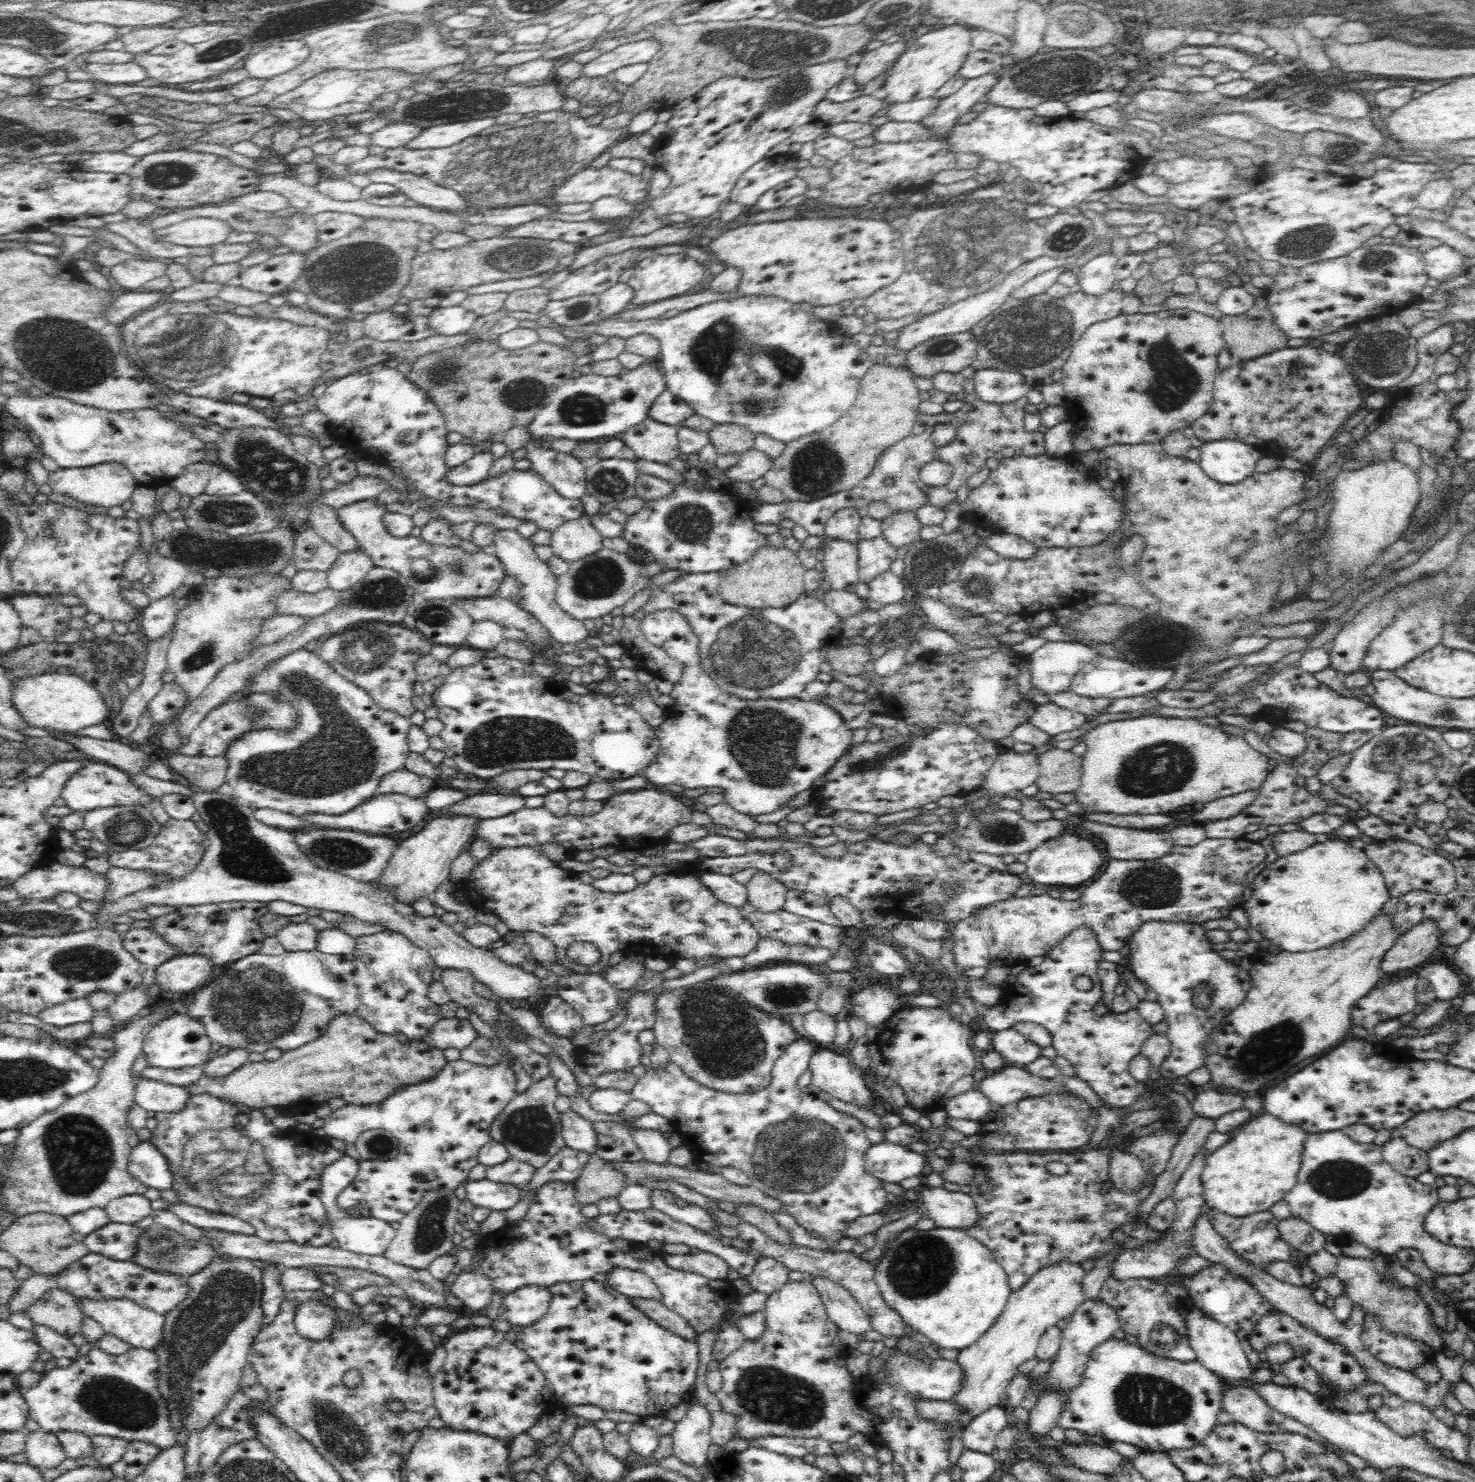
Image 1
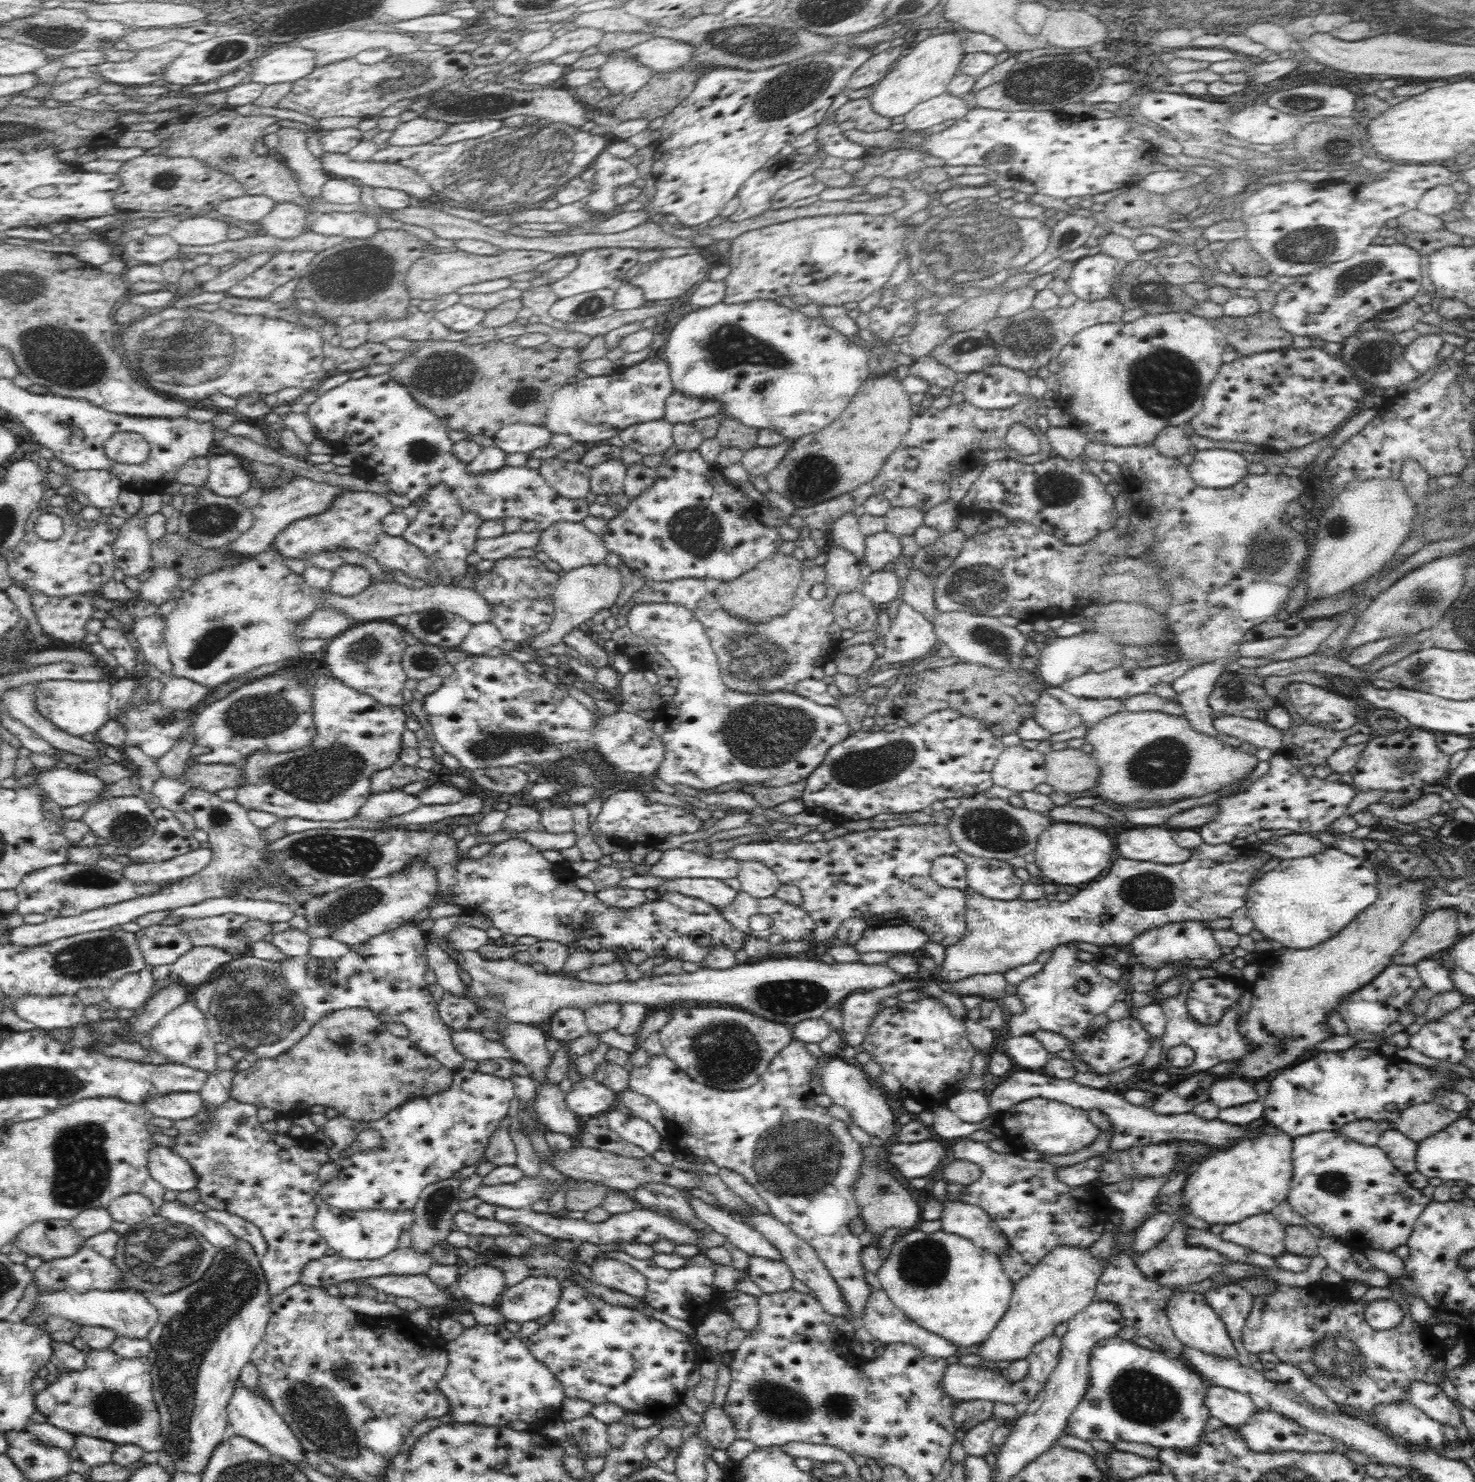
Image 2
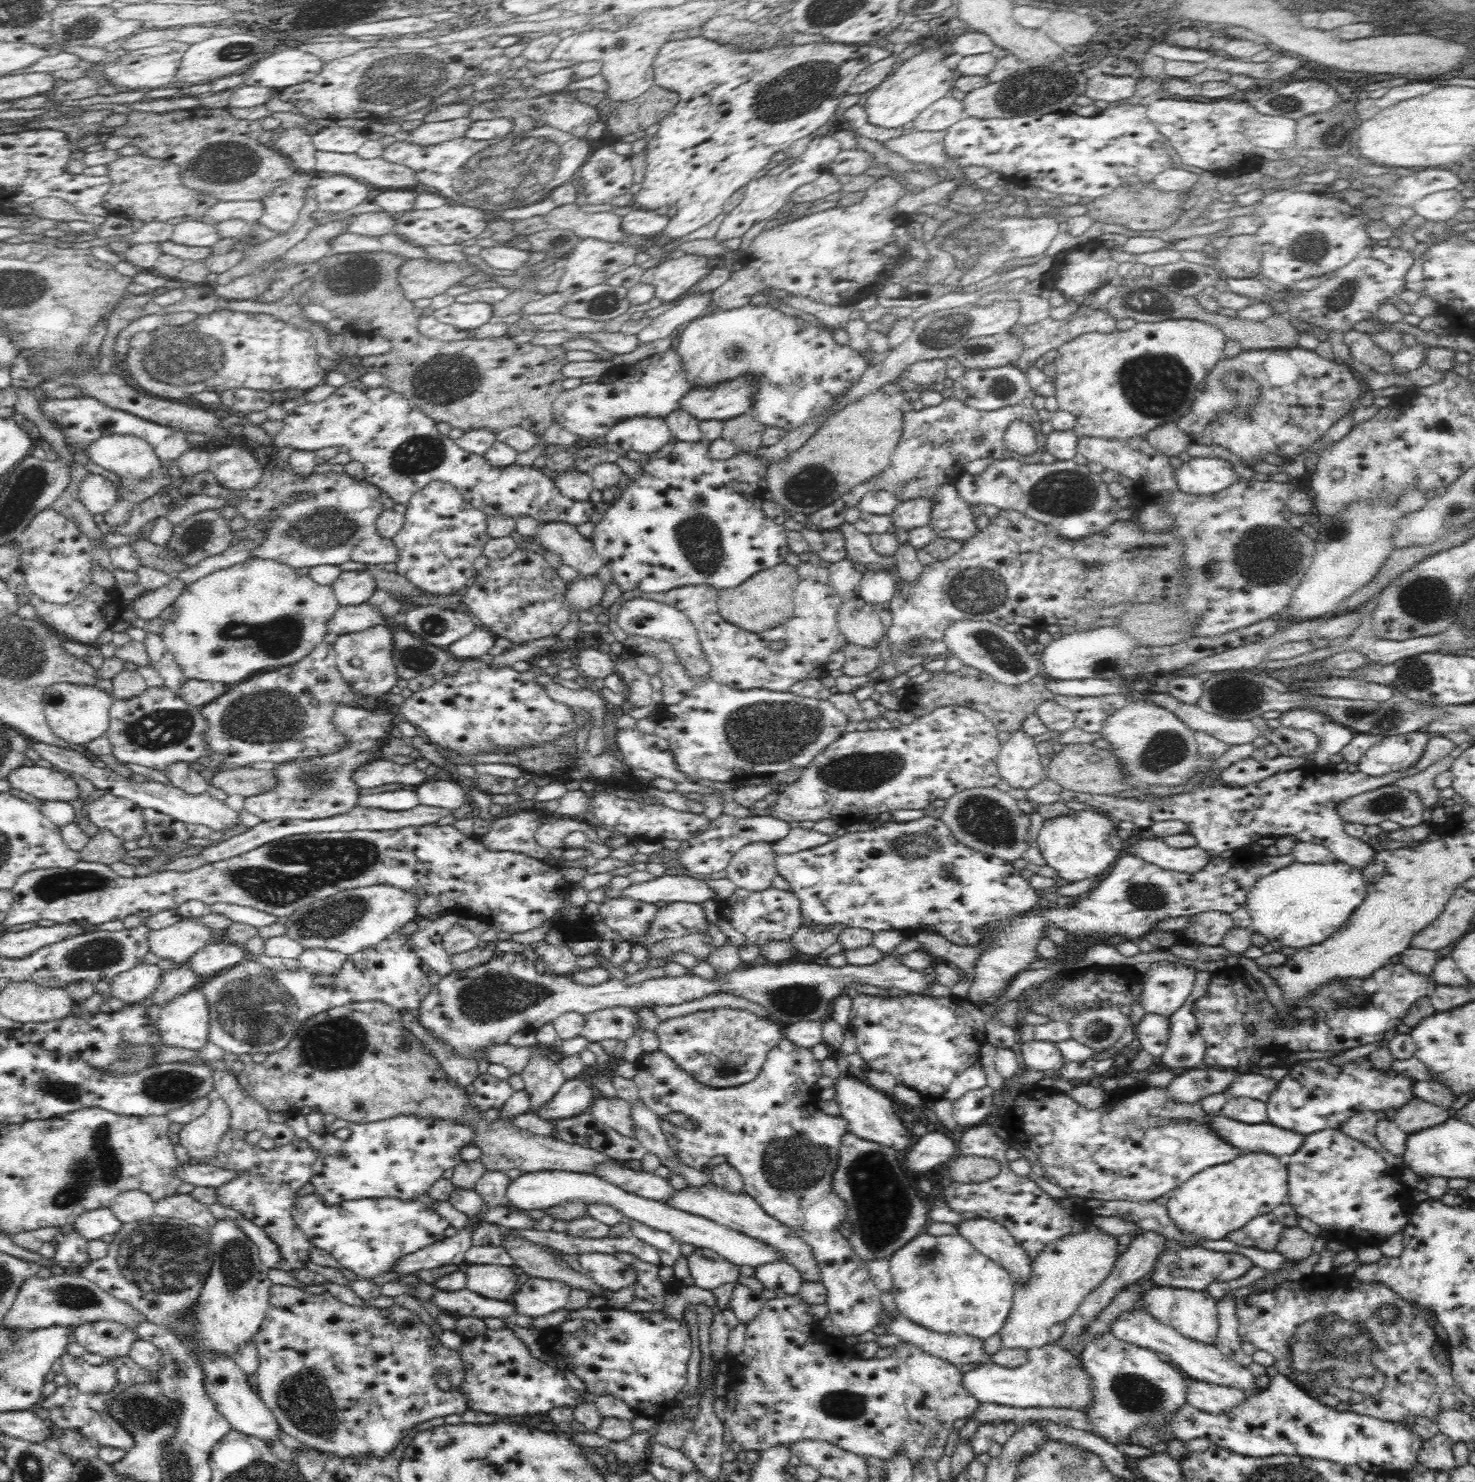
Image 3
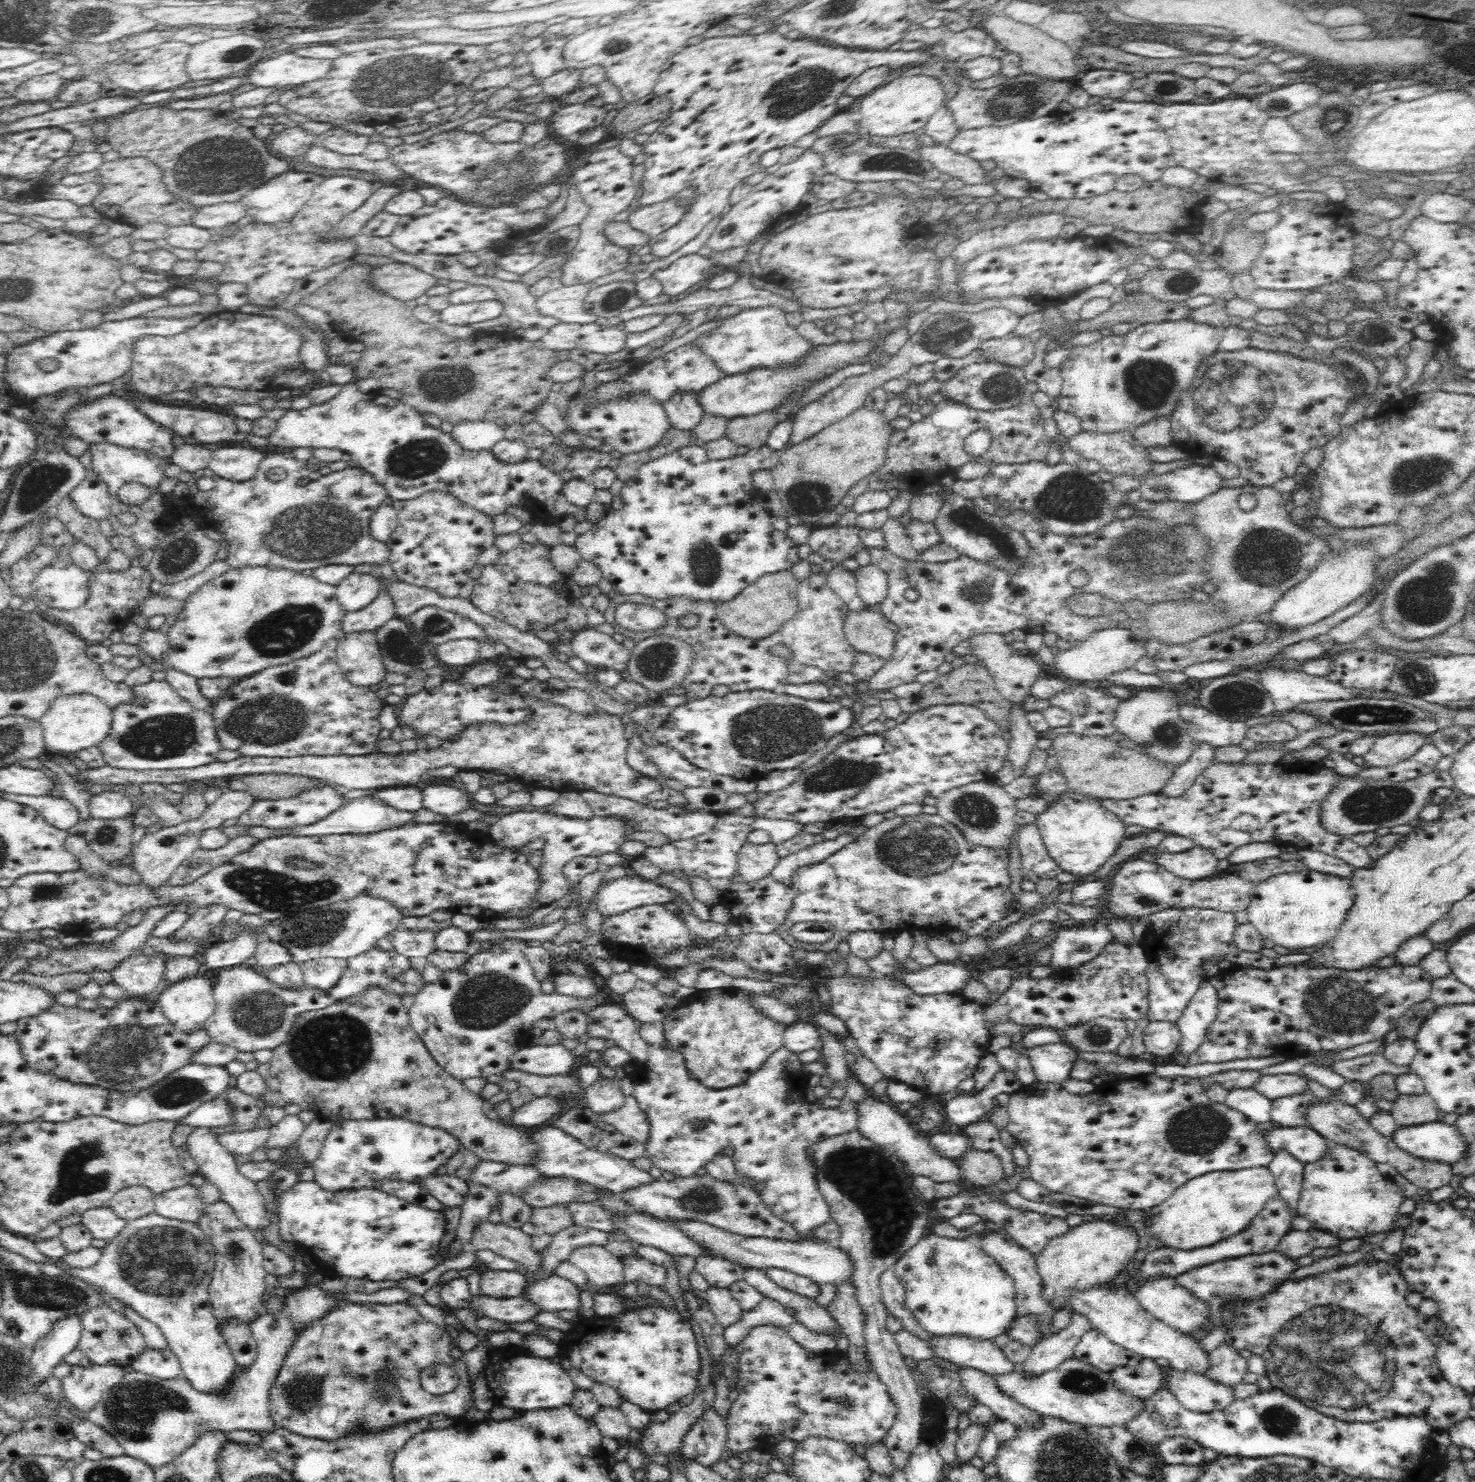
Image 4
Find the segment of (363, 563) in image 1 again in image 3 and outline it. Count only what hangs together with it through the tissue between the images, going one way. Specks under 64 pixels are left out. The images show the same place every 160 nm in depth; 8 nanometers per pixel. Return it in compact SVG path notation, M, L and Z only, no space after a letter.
M342 572L331 585L340 607L368 603L377 590L374 578L366 572Z

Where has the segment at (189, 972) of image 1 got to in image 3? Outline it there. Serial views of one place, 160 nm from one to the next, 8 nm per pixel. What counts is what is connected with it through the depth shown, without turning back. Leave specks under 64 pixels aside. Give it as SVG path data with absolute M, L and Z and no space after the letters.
M218 940L208 942L204 948L196 952L188 960L188 966L204 981L222 970L236 966L246 958L248 958L248 953L245 947L226 944Z

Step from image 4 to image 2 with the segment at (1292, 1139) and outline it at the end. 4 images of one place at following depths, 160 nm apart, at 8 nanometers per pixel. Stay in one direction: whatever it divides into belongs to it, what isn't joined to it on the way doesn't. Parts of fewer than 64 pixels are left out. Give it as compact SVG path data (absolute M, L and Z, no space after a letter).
M1021 1070L1015 1072L1004 1082L1000 1083L992 1092L989 1098L989 1105L992 1112L999 1113L1000 1110L1008 1110L1011 1106L1028 1100L1030 1098L1042 1097L1048 1100L1057 1100L1064 1104L1070 1104L1074 1108L1082 1108L1085 1111L1090 1108L1099 1108L1104 1114L1108 1115L1111 1123L1116 1127L1109 1149L1101 1156L1089 1158L1083 1162L1076 1163L1072 1166L1058 1168L1054 1175L1058 1181L1070 1186L1081 1187L1083 1184L1093 1182L1102 1170L1102 1160L1110 1158L1111 1154L1122 1148L1130 1148L1136 1144L1160 1144L1167 1141L1195 1141L1206 1143L1216 1151L1225 1151L1232 1145L1246 1140L1256 1140L1264 1136L1264 1128L1249 1129L1244 1126L1236 1126L1224 1122L1219 1118L1206 1120L1200 1118L1194 1112L1182 1112L1182 1114L1158 1114L1148 1105L1134 1105L1124 1099L1122 1094L1111 1089L1095 1089L1086 1085L1081 1085L1072 1080L1060 1080L1048 1075L1042 1074L1041 1071Z

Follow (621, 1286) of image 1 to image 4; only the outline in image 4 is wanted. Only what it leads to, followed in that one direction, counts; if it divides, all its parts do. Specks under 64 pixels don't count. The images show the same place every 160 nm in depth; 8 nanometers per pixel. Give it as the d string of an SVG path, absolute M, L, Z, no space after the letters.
M588 1244L575 1248L568 1260L588 1277L594 1287L613 1287L623 1282L620 1258L603 1246Z

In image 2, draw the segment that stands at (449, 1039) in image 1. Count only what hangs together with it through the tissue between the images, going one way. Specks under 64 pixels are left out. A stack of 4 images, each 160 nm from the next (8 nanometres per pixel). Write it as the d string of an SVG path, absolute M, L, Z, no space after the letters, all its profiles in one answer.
M472 1030L452 1032L453 1044L460 1055L467 1060L486 1062L486 1060L506 1060L516 1064L514 1055L504 1047L500 1040L490 1040Z

